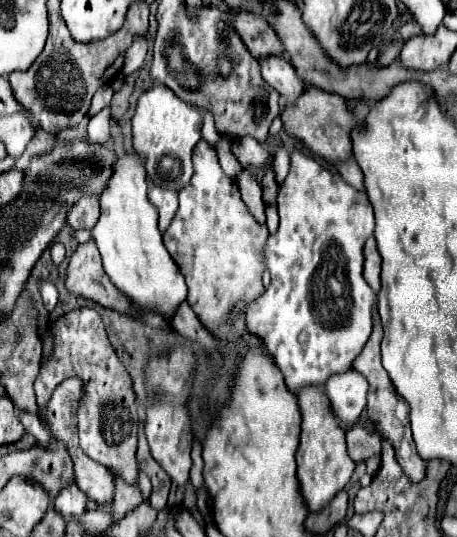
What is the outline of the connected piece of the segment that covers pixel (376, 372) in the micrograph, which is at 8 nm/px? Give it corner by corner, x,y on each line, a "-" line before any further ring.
377,310
375,312
375,328
373,328
373,334
369,338
369,342
365,344
363,352
359,354
359,358
355,358
353,362
353,368
357,372
361,372
367,382
369,382
369,396
367,396
367,414
369,414
369,420
375,424
377,432
389,440
393,444
393,448
399,452
403,440
405,444
413,444
413,436
411,436
411,428
409,428
409,406
403,398
399,398
399,394
395,392
391,380
389,380
389,374
385,372
385,368
381,366
381,354
379,354
379,342
383,338
383,328
381,328
381,320
379,320
379,314

